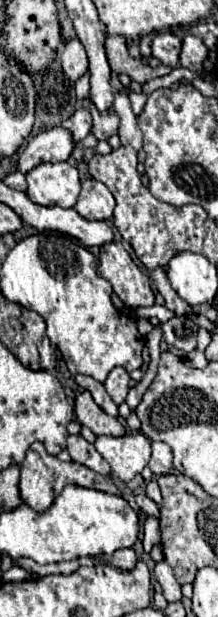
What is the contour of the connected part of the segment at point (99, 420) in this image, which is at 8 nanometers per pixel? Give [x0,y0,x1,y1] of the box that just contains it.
[75,390,125,436]

